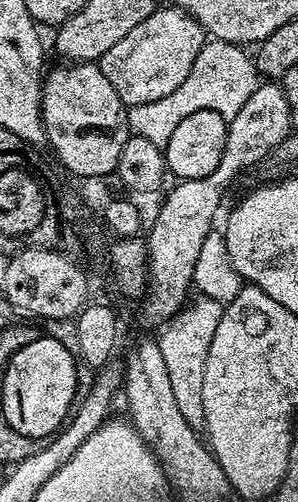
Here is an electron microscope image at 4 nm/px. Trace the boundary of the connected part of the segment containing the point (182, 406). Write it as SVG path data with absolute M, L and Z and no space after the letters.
M202 294L197 298L198 300L190 299L180 312L165 321L160 329L161 336L158 335L156 341L171 378L175 403L183 413L183 418L187 418L187 426L201 430L205 427L203 370L207 370L207 350L211 350L211 338L215 338L215 326L219 326L223 304Z

